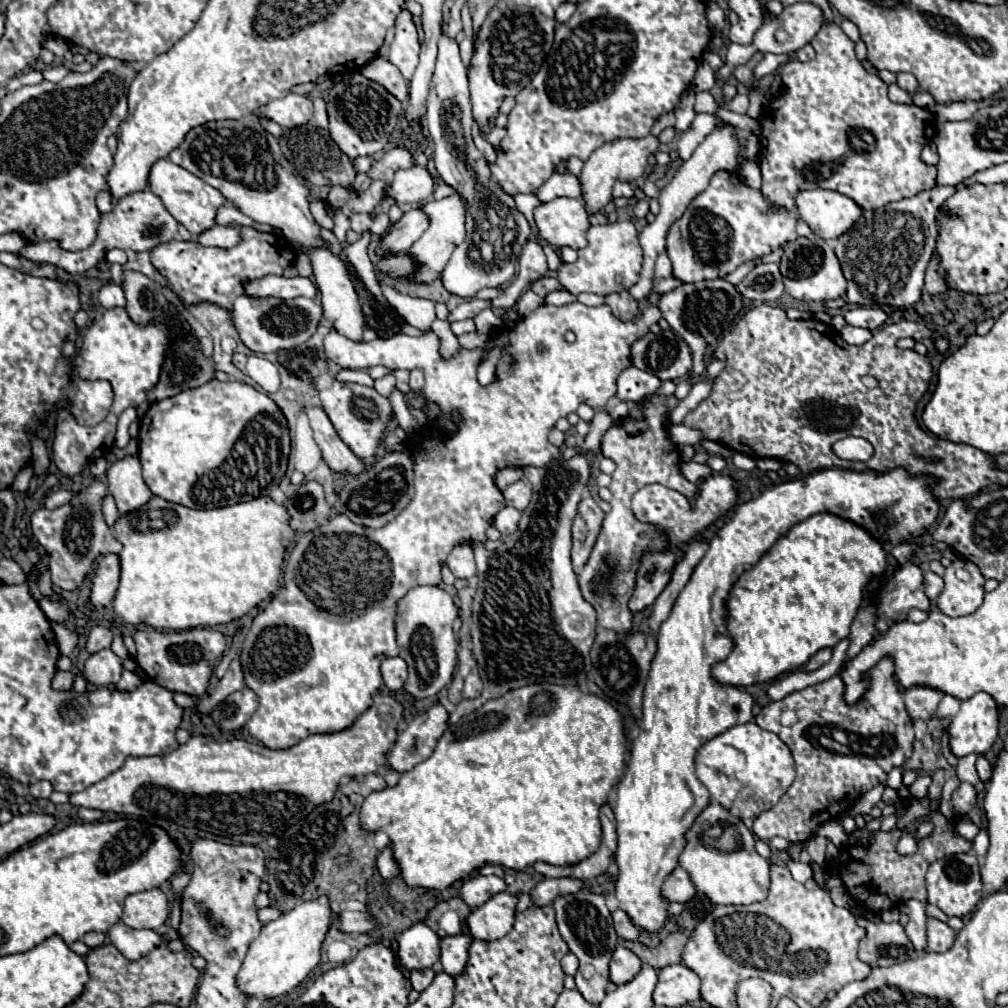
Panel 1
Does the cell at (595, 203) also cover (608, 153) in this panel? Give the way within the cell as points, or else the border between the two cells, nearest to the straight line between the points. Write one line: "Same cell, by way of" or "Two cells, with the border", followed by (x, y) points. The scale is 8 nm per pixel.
Same cell, by way of (592, 195), (599, 172)

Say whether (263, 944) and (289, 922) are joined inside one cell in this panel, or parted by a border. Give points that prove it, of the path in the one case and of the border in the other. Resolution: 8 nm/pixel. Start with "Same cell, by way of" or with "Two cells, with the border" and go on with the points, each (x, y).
Same cell, by way of (282, 934)

